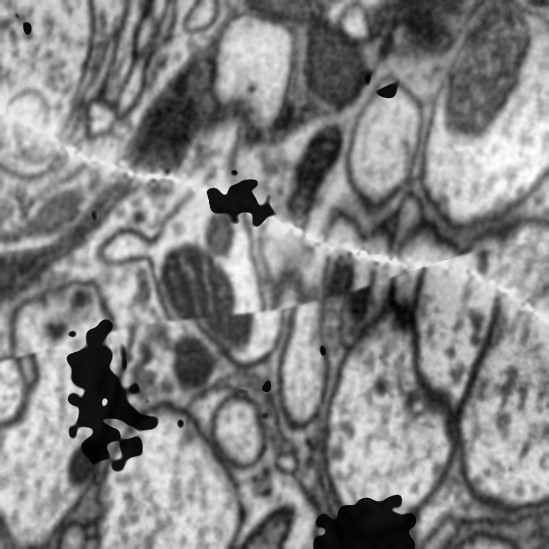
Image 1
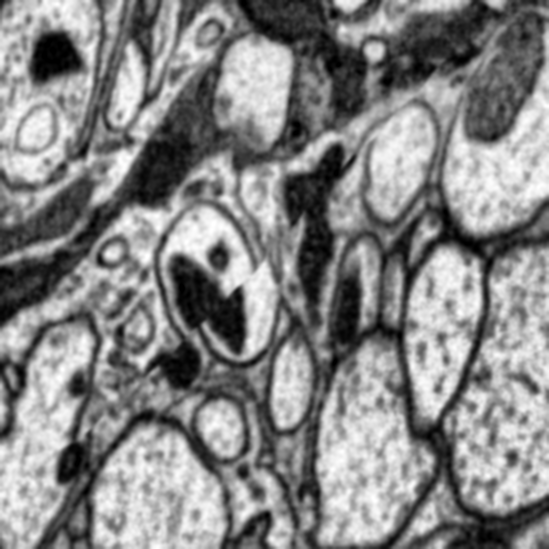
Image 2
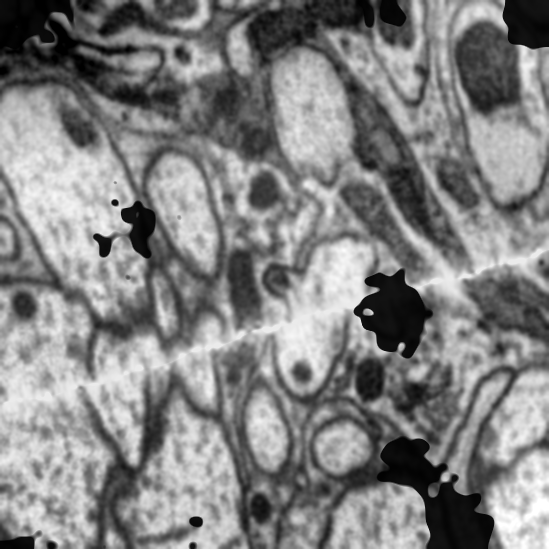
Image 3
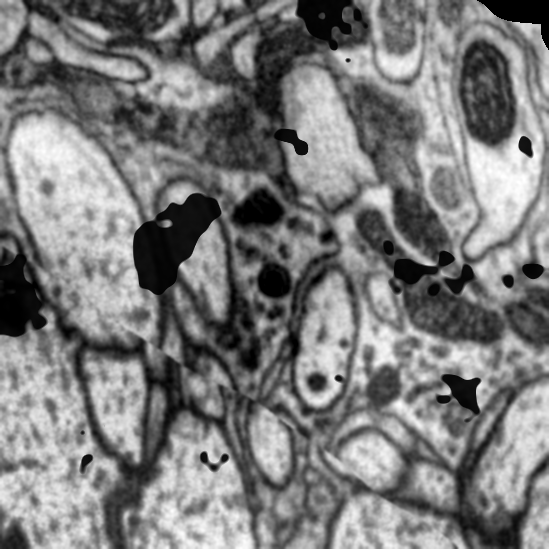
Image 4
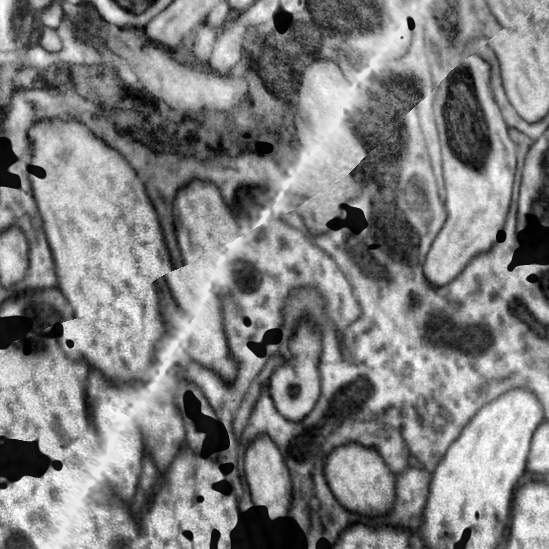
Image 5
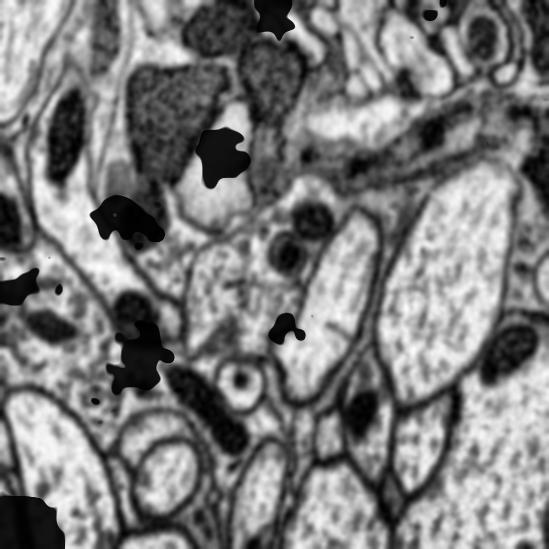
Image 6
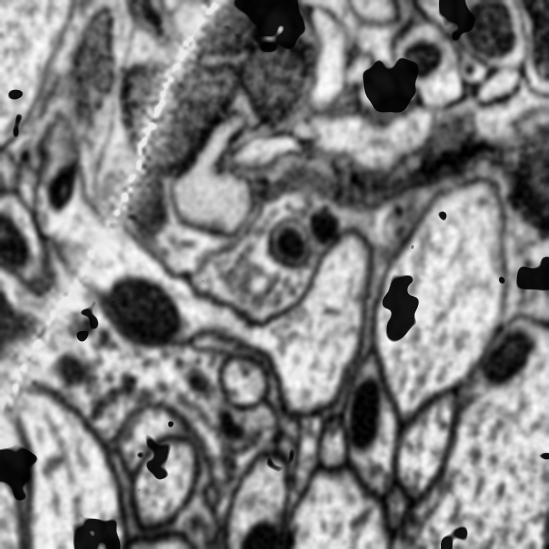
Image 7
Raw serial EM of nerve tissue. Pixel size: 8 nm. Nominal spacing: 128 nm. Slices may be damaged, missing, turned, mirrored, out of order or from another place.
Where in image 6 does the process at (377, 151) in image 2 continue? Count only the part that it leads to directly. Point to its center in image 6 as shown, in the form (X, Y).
(329, 323)

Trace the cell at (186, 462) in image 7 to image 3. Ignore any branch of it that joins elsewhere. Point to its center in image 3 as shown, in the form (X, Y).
(340, 448)

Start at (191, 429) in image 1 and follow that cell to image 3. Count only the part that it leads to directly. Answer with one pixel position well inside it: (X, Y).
(387, 546)

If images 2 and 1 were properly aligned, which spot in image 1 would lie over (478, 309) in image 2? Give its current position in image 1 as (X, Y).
(488, 316)

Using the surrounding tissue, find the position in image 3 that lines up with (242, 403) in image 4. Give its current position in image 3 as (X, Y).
(242, 412)

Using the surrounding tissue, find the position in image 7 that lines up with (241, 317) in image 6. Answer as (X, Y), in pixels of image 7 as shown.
(245, 309)

